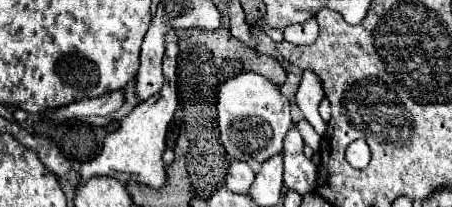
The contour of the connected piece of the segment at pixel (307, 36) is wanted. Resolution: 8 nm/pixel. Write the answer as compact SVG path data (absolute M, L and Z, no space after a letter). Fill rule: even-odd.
M315 17L304 24L292 24L284 28L284 40L292 44L312 44L316 36L318 36L318 24Z

